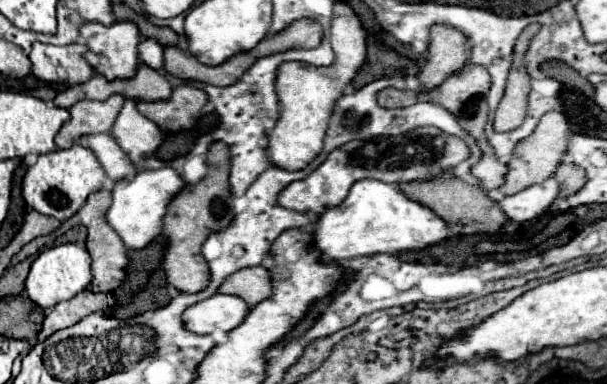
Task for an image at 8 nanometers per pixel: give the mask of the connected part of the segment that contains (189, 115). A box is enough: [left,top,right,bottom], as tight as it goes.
[137,85,209,133]

